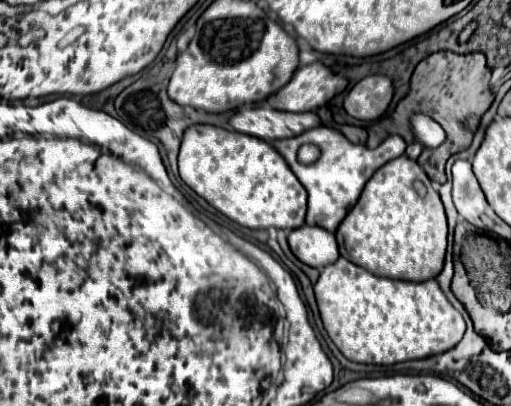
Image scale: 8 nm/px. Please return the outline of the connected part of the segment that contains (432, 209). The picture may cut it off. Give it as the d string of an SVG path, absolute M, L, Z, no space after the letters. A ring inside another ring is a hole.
M399 156L381 166L367 182L357 204L337 228L343 258L375 276L423 282L443 270L447 250L447 218L439 194L415 160Z

